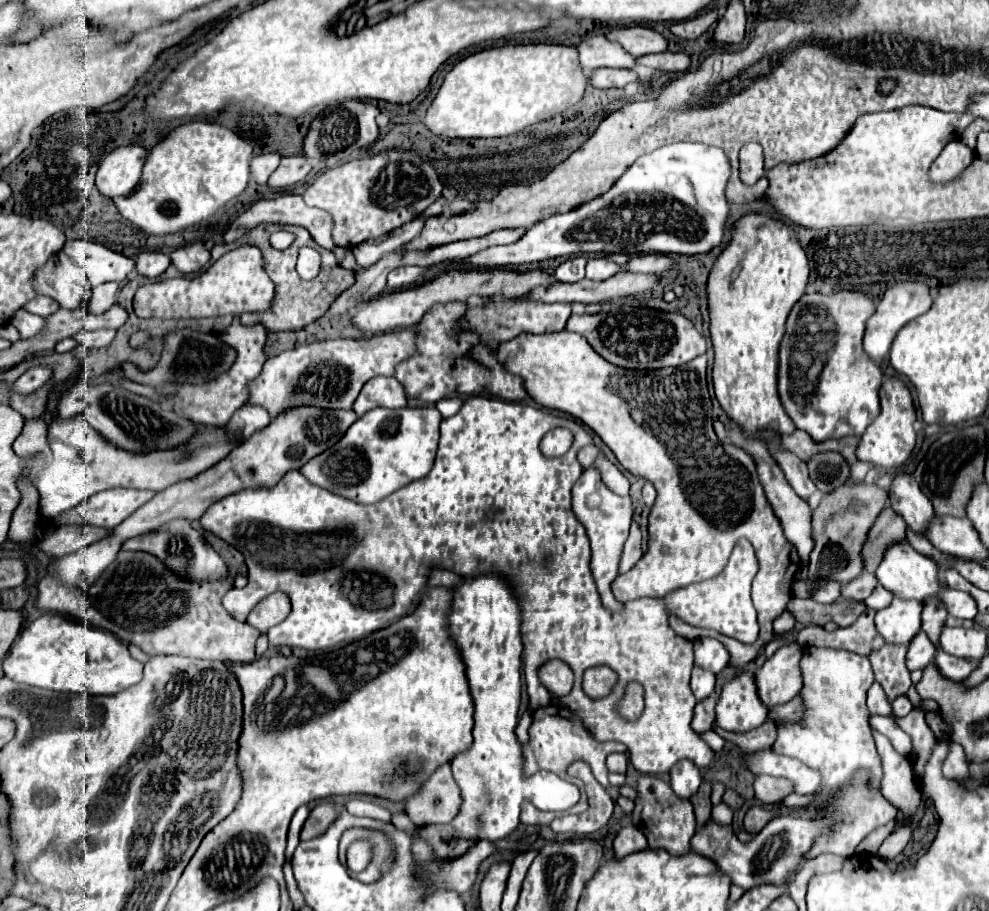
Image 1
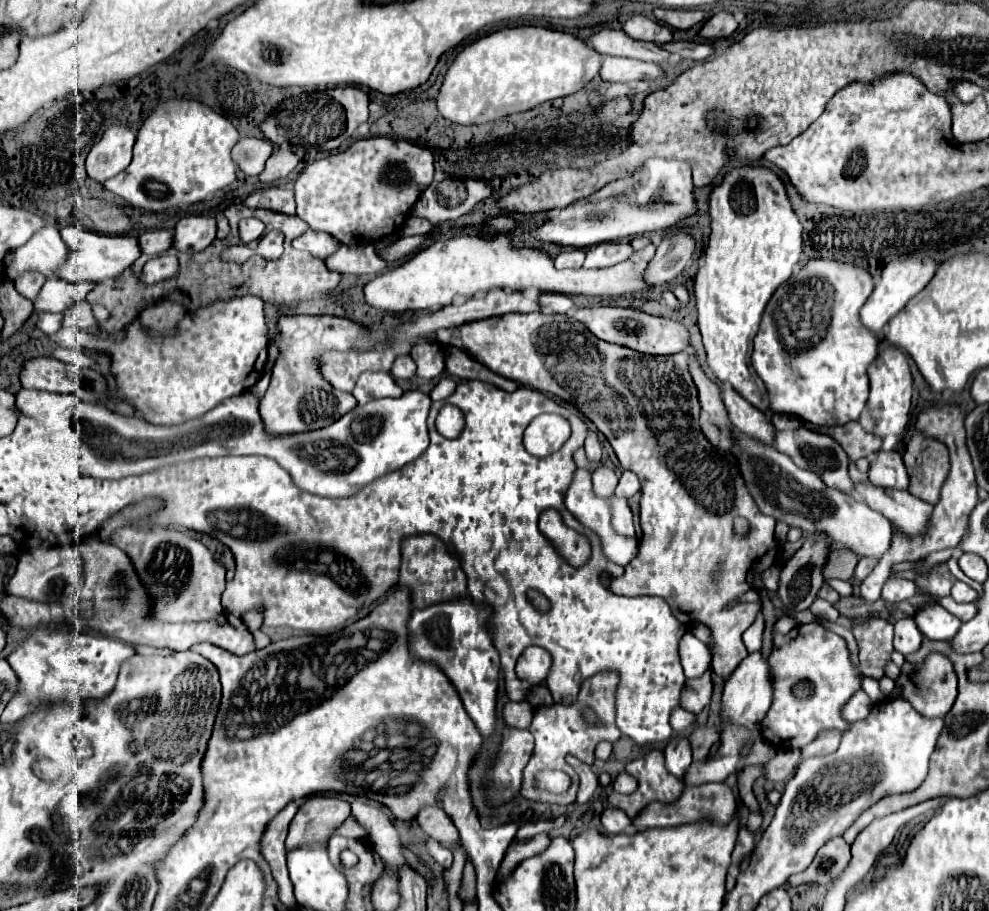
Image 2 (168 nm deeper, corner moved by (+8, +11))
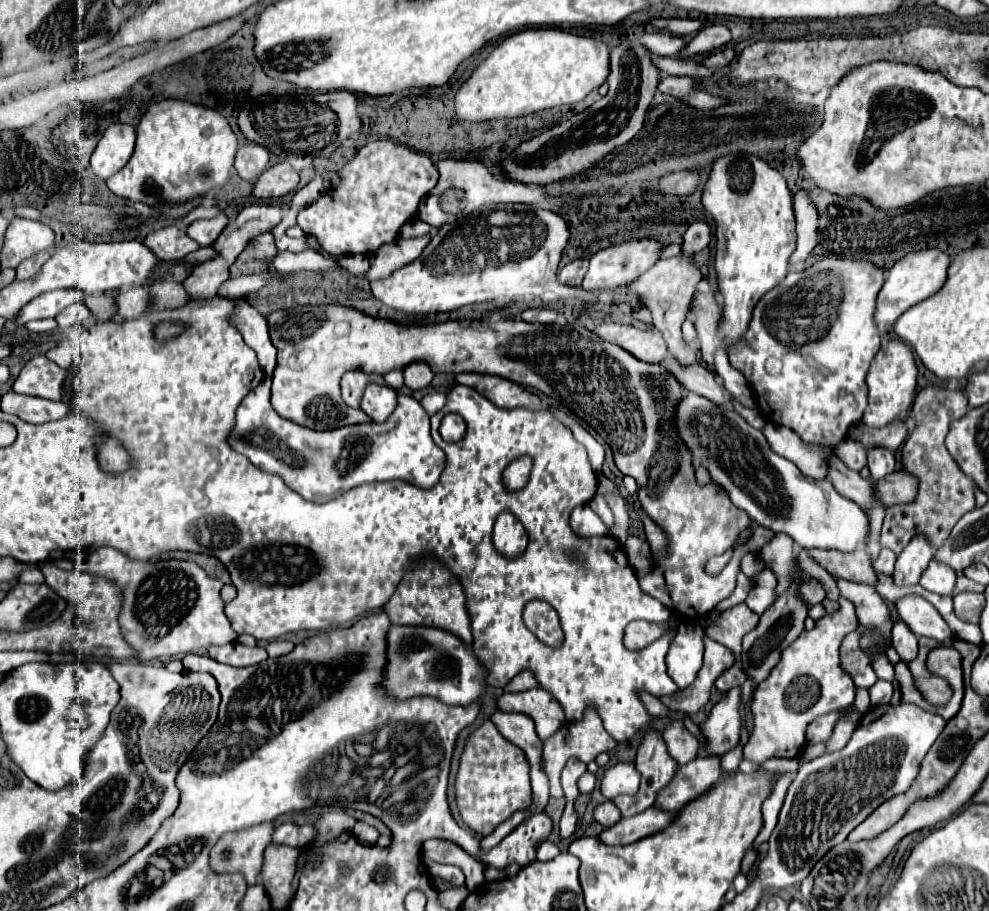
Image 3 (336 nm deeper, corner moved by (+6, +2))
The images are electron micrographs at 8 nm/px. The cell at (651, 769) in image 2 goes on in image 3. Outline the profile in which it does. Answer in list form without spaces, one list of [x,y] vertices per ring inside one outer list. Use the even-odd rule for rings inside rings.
[[[648,730],[638,746],[638,756],[634,760],[638,772],[642,774],[642,782],[640,782],[640,790],[634,796],[616,796],[614,804],[618,806],[618,810],[622,812],[622,816],[634,816],[646,808],[650,808],[654,804],[654,798],[658,794],[658,790],[662,790],[672,776],[676,774],[678,762],[674,762],[674,758],[670,758],[668,748],[660,736],[660,732],[656,730]]]

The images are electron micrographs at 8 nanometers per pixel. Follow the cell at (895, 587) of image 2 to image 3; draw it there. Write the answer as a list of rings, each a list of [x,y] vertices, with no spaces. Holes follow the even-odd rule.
[[[924,534],[914,536],[908,546],[898,556],[896,568],[894,568],[894,580],[900,586],[912,586],[918,584],[922,572],[928,568],[928,562],[934,558],[934,546]]]

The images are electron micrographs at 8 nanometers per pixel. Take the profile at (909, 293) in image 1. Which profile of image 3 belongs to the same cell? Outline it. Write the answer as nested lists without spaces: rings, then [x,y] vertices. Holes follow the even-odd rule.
[[[928,248],[928,250],[918,250],[906,254],[902,260],[898,260],[888,276],[886,282],[878,294],[878,304],[876,304],[876,324],[880,326],[892,326],[908,308],[914,304],[930,298],[936,294],[948,276],[948,266],[950,266],[950,256],[938,248]]]

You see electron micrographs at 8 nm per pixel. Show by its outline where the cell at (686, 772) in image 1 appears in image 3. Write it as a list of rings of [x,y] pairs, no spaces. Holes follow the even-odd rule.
[[[670,720],[666,730],[662,732],[662,736],[664,736],[664,742],[668,746],[670,756],[676,762],[686,764],[686,762],[690,762],[690,760],[694,760],[698,756],[700,742],[686,730],[682,720]]]

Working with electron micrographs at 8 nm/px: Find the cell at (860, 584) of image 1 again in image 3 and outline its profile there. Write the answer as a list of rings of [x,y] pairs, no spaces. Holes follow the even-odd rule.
[[[882,548],[878,560],[874,562],[874,568],[882,574],[892,574],[894,572],[894,562],[896,562],[896,554],[888,548]]]

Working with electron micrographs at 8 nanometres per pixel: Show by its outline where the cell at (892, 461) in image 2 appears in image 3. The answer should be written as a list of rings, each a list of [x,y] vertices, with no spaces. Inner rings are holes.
[[[874,446],[874,448],[868,450],[868,468],[870,468],[870,476],[874,480],[880,480],[886,474],[894,472],[896,458],[890,450],[886,450],[882,446]]]

